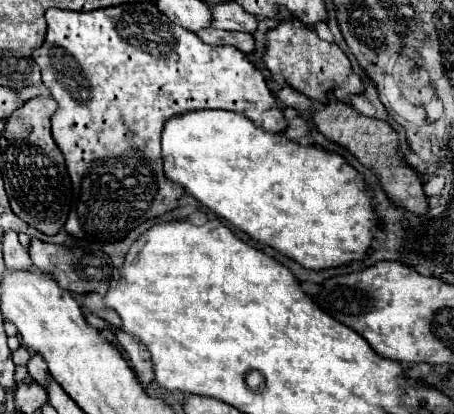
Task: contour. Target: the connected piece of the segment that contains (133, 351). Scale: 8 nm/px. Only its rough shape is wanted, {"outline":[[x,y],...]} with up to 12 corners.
{"outline":[[119,331],[119,345],[127,353],[141,387],[153,381],[147,349],[135,337]]}

